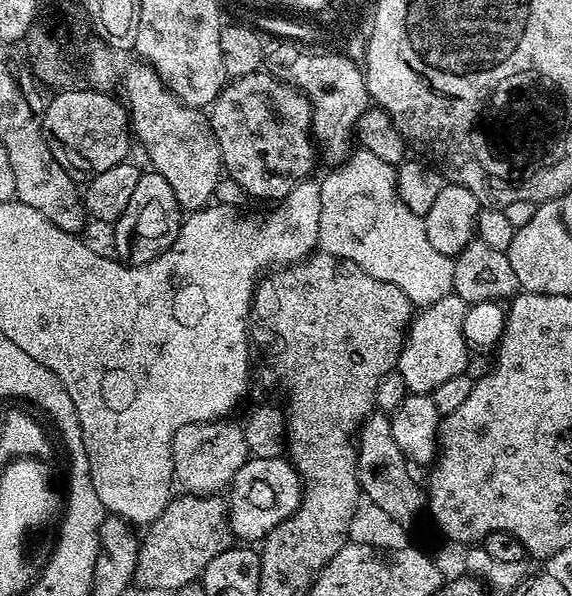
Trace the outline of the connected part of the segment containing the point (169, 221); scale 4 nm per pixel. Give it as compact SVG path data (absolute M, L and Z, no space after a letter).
M152 170L142 171L139 182L135 182L135 191L127 202L127 210L123 210L123 214L112 225L116 259L130 266L154 260L160 252L172 246L182 219L181 207L171 186L167 186L167 178Z

